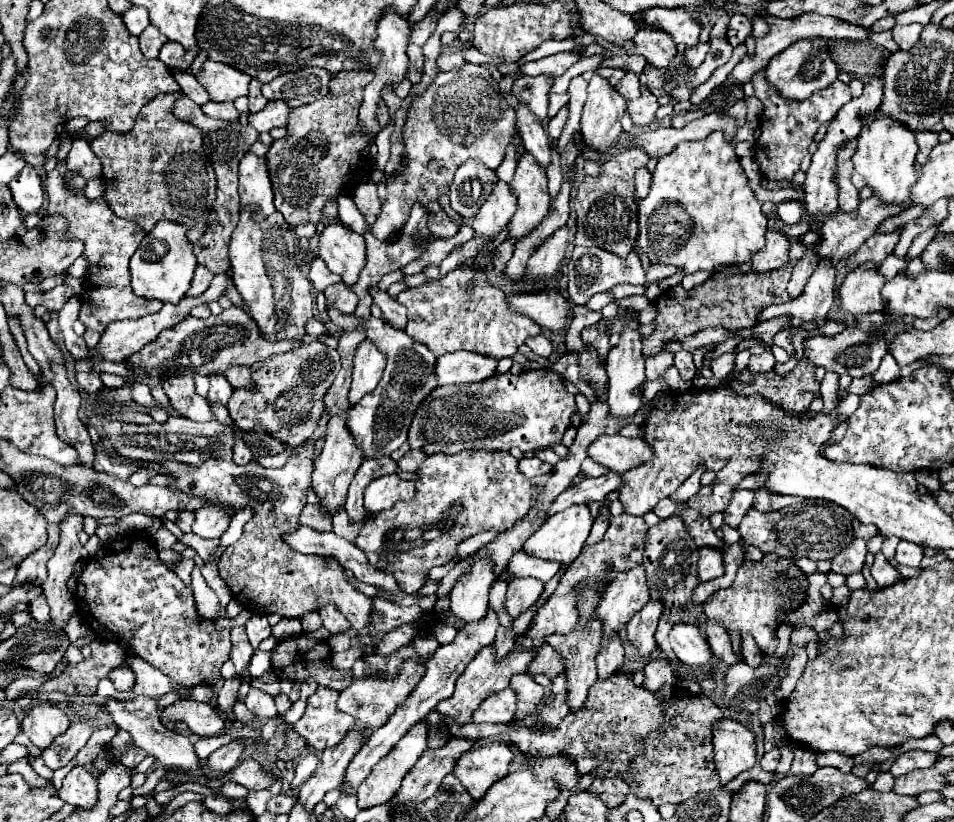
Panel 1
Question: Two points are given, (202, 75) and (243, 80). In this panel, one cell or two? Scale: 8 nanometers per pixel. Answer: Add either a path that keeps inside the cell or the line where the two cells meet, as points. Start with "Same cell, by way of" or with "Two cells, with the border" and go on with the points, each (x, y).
Same cell, by way of (241, 86)

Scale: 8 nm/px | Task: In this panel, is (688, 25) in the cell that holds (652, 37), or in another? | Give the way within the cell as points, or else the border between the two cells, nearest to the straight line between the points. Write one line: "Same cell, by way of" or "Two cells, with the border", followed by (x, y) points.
Two cells, with the border (640, 24), (646, 26), (655, 26), (656, 28), (661, 28), (662, 30), (665, 30), (669, 34), (669, 37), (672, 37), (673, 41), (677, 45)

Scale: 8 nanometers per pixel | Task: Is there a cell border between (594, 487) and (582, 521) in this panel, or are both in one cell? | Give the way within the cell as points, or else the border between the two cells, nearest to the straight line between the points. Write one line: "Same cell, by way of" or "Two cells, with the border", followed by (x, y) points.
Two cells, with the border (545, 520), (563, 512), (566, 508), (571, 508), (573, 505), (586, 503)

